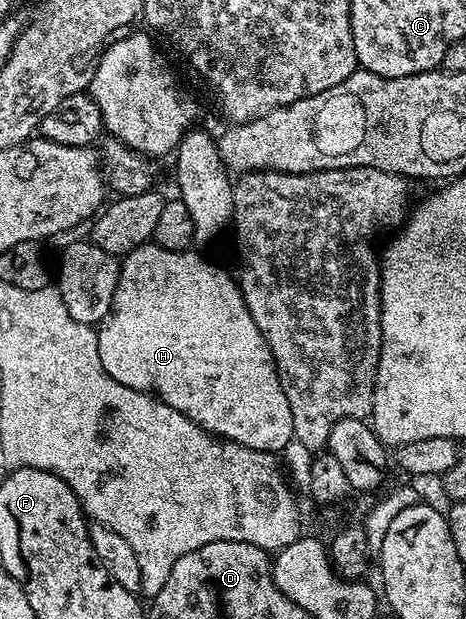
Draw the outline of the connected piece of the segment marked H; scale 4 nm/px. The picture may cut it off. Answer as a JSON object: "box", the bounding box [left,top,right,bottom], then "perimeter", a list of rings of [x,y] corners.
{"box":[97,244,294,452],"perimeter":[[[147,244],[136,248],[132,253],[121,259],[118,272],[118,287],[112,300],[112,308],[108,316],[97,327],[98,347],[100,348],[100,364],[104,364],[104,372],[112,376],[120,384],[133,390],[143,390],[155,398],[176,408],[184,416],[188,416],[197,426],[202,426],[211,434],[227,441],[237,442],[239,446],[247,446],[253,450],[268,450],[282,452],[294,437],[292,428],[292,408],[288,408],[288,396],[284,396],[284,388],[280,384],[278,369],[272,356],[272,348],[268,348],[266,335],[256,328],[256,320],[252,320],[252,312],[248,312],[248,304],[244,304],[242,289],[237,281],[226,270],[213,266],[206,258],[194,254],[193,249],[169,250],[157,244]]]}

